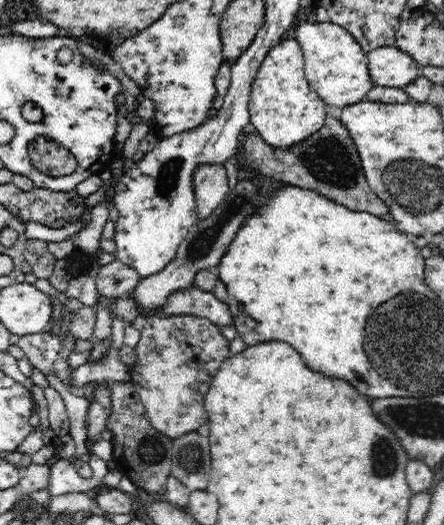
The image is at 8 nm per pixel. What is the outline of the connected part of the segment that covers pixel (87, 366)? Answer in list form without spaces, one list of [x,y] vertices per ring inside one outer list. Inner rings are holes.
[[[113,313],[111,318],[112,335],[108,349],[98,359],[86,361],[71,372],[73,386],[130,380],[132,371],[119,356],[120,348],[124,345],[125,327],[129,326],[130,322],[119,317],[117,313]]]

